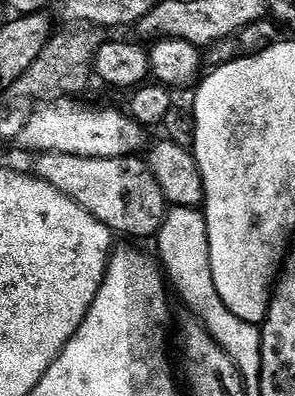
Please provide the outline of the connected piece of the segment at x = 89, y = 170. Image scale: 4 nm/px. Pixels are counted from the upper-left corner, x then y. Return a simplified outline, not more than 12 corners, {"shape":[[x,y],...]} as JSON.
{"shape":[[40,153],[34,176],[127,237],[167,200],[142,156]]}

